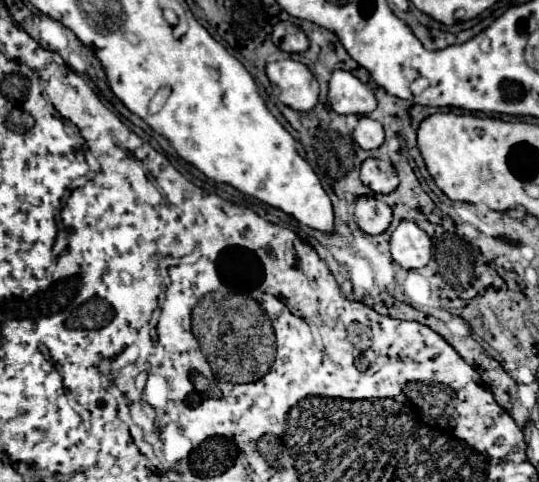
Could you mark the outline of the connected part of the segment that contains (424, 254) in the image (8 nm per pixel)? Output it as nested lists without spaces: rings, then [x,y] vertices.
[[[403,220],[391,234],[391,254],[403,268],[423,268],[431,258],[429,236],[409,220]]]

